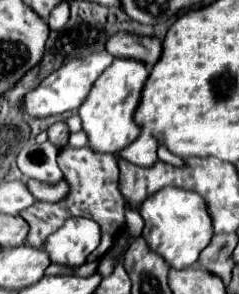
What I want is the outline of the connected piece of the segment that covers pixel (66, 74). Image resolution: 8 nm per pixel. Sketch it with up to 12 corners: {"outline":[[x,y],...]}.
{"outline":[[109,52],[69,60],[25,96],[25,114],[77,110]]}

